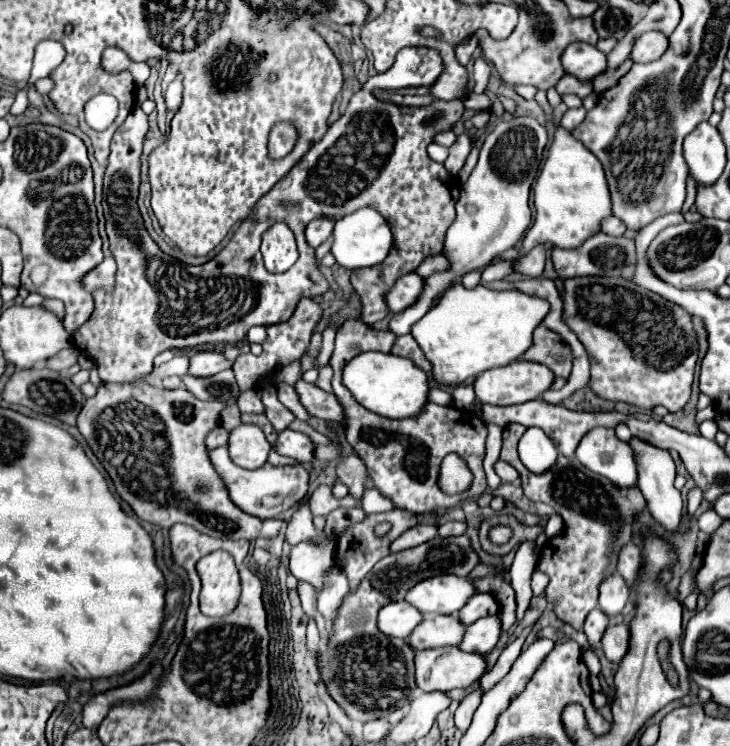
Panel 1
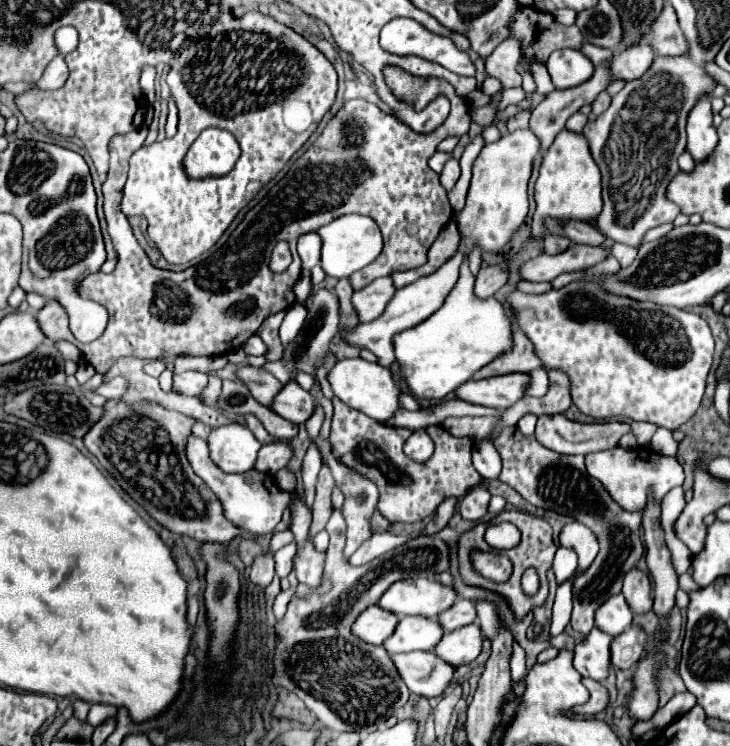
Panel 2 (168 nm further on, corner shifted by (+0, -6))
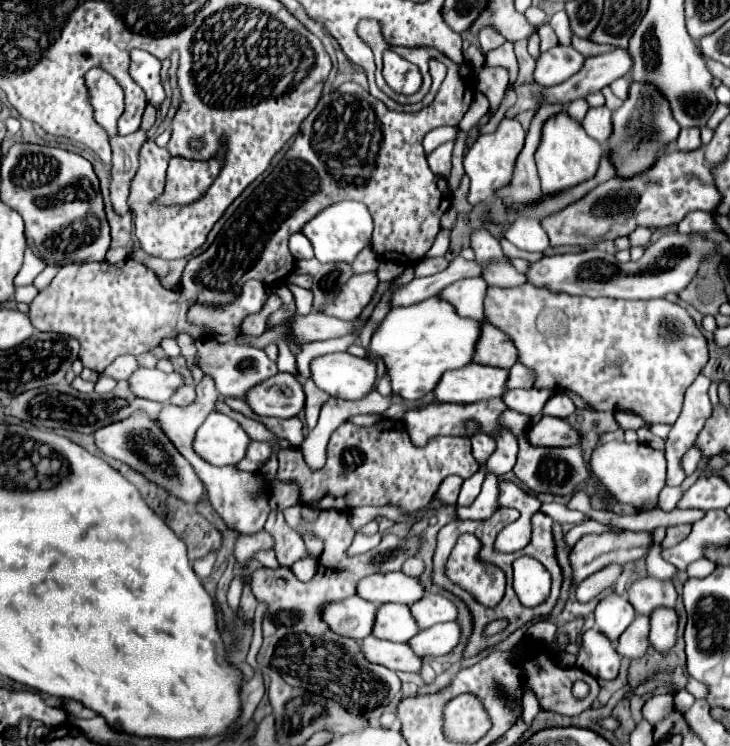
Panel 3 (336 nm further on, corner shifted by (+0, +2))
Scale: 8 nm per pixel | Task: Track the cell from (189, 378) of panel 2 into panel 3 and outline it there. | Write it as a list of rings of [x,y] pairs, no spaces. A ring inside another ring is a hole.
[[[138,369],[130,379],[130,387],[134,395],[152,399],[152,401],[170,401],[170,397],[184,385],[184,377],[180,373],[162,373],[160,369]]]

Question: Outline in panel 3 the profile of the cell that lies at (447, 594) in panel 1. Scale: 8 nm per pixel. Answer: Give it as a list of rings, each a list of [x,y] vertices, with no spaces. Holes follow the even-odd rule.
[[[402,571],[376,573],[358,583],[358,597],[372,603],[406,603],[412,605],[426,595],[424,585]]]

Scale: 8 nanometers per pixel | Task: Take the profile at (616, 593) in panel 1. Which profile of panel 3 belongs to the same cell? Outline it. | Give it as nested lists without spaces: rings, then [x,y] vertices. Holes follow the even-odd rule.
[[[610,593],[596,605],[596,627],[602,631],[614,645],[624,629],[634,621],[634,607],[628,603],[626,595]]]

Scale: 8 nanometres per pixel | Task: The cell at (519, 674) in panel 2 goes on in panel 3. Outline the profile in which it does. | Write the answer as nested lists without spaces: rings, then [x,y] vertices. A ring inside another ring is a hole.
[[[528,687],[528,691],[524,691],[524,699],[522,699],[522,717],[526,721],[526,725],[532,723],[534,715],[540,711],[540,705],[538,705],[538,699],[536,695],[532,693],[532,689]]]

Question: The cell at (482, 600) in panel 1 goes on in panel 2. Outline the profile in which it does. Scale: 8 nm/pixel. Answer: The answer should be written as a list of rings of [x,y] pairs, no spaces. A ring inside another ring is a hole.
[[[458,599],[452,607],[448,607],[446,611],[442,611],[436,617],[436,621],[442,625],[444,631],[454,631],[458,627],[470,625],[470,623],[474,623],[474,619],[476,619],[474,603],[466,601],[466,599]]]

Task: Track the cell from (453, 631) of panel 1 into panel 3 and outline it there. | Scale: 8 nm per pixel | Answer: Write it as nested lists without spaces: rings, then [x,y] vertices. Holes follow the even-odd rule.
[[[384,603],[378,607],[372,631],[374,637],[394,643],[408,643],[408,639],[412,639],[412,635],[416,635],[418,631],[420,627],[416,627],[416,619],[412,619],[408,605]]]

